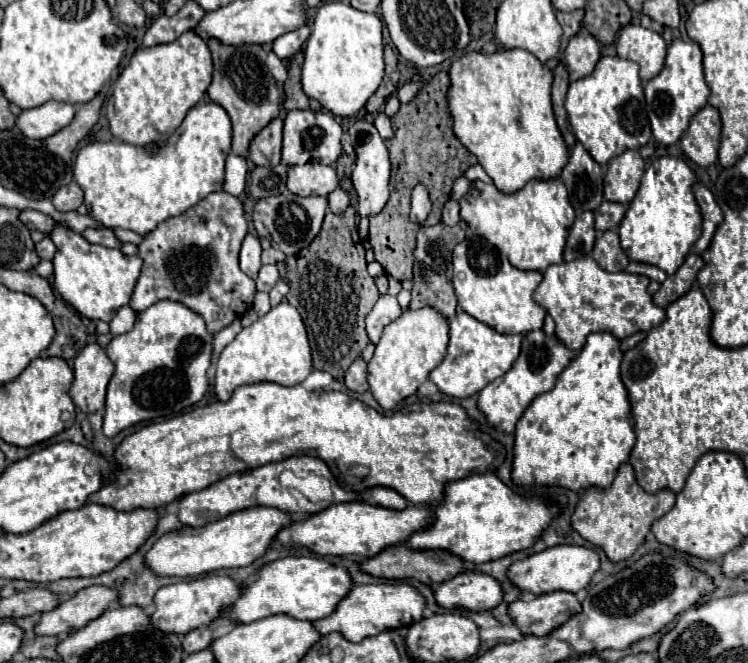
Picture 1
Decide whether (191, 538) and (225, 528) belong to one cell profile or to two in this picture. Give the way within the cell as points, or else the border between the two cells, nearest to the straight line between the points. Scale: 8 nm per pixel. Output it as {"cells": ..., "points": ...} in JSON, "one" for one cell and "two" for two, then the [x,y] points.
{"cells":"one","points":[[207,538]]}

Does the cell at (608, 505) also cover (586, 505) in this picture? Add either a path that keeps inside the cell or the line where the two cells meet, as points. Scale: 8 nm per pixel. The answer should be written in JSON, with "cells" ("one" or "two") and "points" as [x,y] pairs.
{"cells":"one","points":[[596,495]]}

